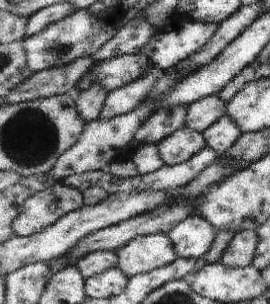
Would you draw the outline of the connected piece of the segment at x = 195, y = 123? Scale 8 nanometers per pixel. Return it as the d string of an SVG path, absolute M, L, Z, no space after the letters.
M213 95L189 107L187 128L204 133L224 116L227 116L228 102L219 95Z

